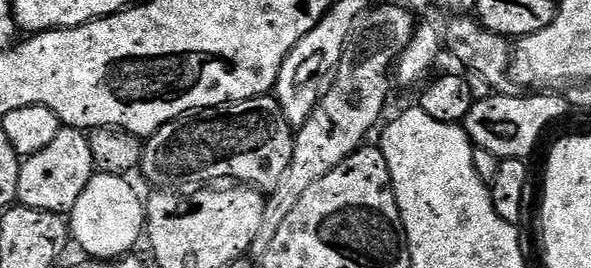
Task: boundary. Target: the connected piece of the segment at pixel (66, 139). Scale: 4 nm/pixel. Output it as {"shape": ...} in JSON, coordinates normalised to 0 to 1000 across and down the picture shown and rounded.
{"shape":[[[103,474],[98,515],[78,545],[78,560],[64,560],[64,575],[46,586],[36,608],[34,660],[30,664],[30,746],[39,772],[58,784],[78,784],[80,791],[120,795],[122,776],[132,754],[139,709],[156,672],[159,631],[152,590],[152,530],[147,504],[134,478]]]}

